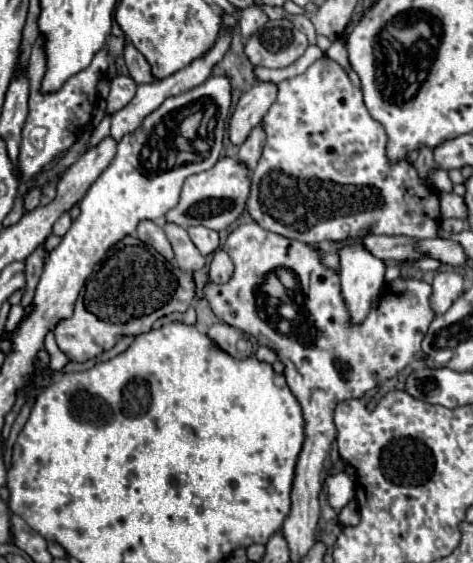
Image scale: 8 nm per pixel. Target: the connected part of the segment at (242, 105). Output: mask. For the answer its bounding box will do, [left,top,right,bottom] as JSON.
[229,81,277,145]

